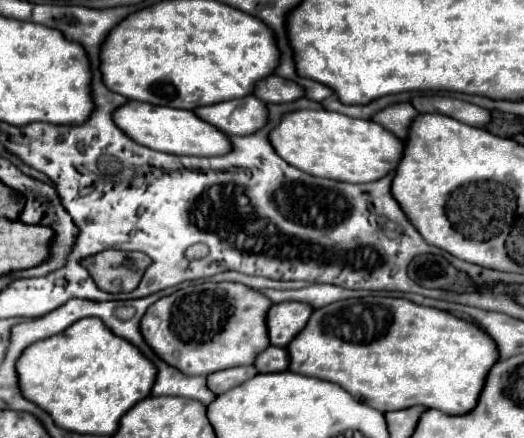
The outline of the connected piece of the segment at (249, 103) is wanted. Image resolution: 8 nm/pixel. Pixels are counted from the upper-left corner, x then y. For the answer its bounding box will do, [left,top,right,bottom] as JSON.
[194,95,268,135]

